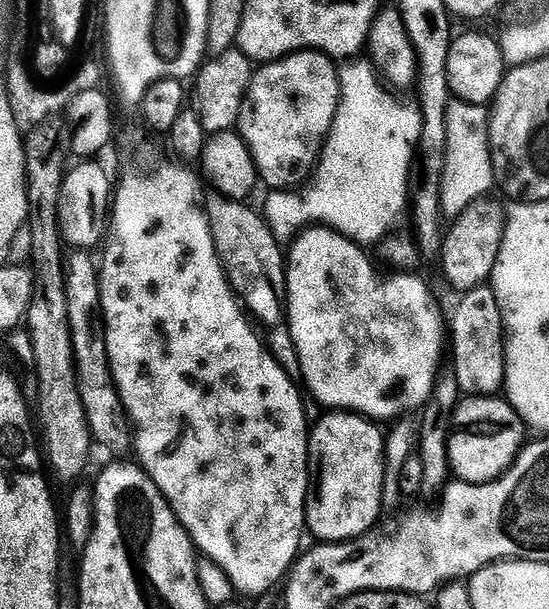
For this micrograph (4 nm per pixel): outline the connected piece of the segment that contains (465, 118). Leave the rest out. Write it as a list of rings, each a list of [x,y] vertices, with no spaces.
[[[453,99],[447,108],[447,162],[443,172],[443,217],[450,222],[472,202],[487,197],[496,184],[491,148],[491,111]]]

